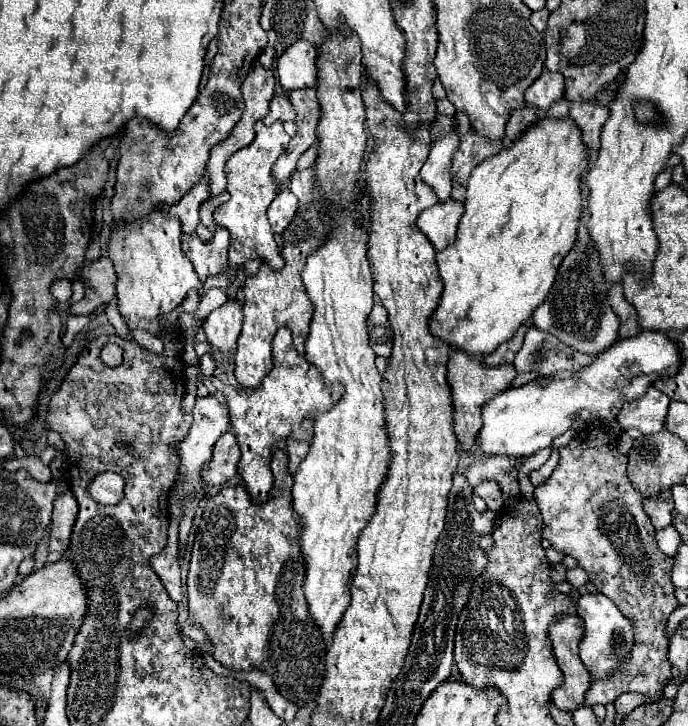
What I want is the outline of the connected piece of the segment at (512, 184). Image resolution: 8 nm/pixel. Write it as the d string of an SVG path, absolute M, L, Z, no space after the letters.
M569 117L541 119L523 131L519 139L511 141L509 147L487 157L473 169L467 181L465 213L457 229L455 245L437 253L443 295L429 325L433 335L453 347L467 349L471 355L487 355L531 319L535 307L543 303L553 287L563 257L577 241L583 211L581 175L589 165L589 157L583 133L579 133L575 121Z

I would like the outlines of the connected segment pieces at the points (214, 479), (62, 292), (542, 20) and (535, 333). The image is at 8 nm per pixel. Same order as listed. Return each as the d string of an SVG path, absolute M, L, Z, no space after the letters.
M225 433L219 437L219 441L215 443L215 455L211 461L211 467L207 467L207 471L203 473L203 481L207 485L221 485L225 481L229 481L231 477L237 475L237 463L241 459L241 449L237 445L237 437L235 433Z
M59 279L51 285L51 295L57 299L57 301L69 301L71 297L71 281L69 279Z
M541 9L541 11L537 11L537 13L531 13L531 23L533 23L533 27L535 27L539 33L545 31L547 19L549 19L549 11L547 11L547 9Z
M531 327L525 335L523 347L513 359L513 365L519 373L535 371L541 375L553 375L557 371L581 371L593 363L593 357L573 351L555 335Z

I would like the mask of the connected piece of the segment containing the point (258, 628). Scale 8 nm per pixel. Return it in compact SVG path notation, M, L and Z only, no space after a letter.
M277 449L273 453L273 461L271 461L271 471L273 471L275 481L273 481L269 499L265 503L255 503L251 499L249 491L243 485L221 489L217 495L213 495L213 497L209 497L209 499L205 499L201 503L201 519L199 519L199 525L197 525L197 531L195 531L195 541L193 541L193 551L191 551L191 567L189 567L189 577L187 577L187 591L189 591L189 617L191 617L191 621L201 623L203 629L207 631L207 639L215 647L215 651L213 651L215 659L219 663L223 663L225 667L235 669L235 671L251 671L253 667L263 669L267 675L273 677L273 681L279 687L279 691L289 701L293 701L299 707L303 703L311 703L311 701L317 699L317 693L319 693L319 687L321 687L321 681L323 681L323 673L325 673L325 653L327 653L327 649L325 649L325 643L323 643L319 631L315 631L315 625L311 623L311 619L307 615L307 603L305 603L303 593L301 593L305 567L303 567L303 557L299 555L299 543L297 543L297 539L293 539L293 543L287 539L287 537L297 537L297 525L299 525L299 519L295 519L295 513L291 511L293 475L289 473L287 465L289 465L287 453Z

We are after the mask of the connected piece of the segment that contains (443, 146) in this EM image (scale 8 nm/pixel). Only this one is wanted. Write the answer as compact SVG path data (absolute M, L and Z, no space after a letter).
M457 133L439 137L439 141L431 145L429 157L421 167L421 179L437 193L439 203L451 199L451 157L457 151L457 145L459 145Z

